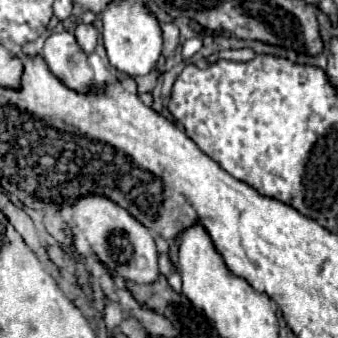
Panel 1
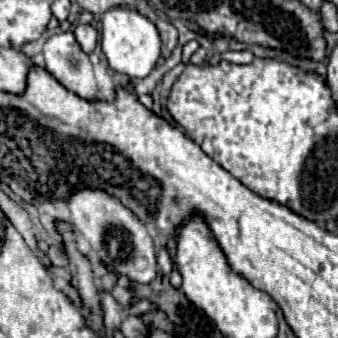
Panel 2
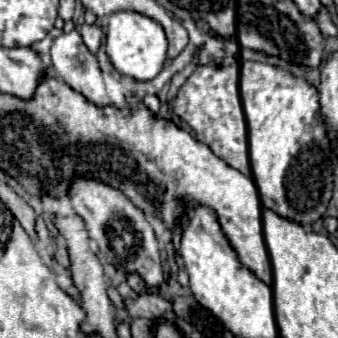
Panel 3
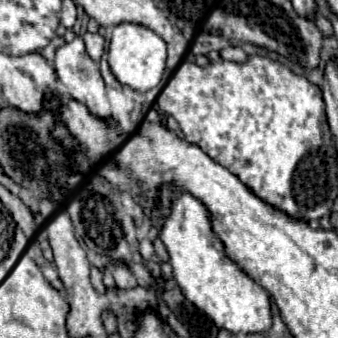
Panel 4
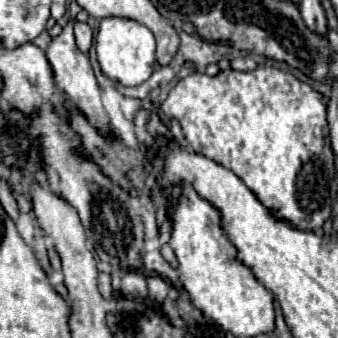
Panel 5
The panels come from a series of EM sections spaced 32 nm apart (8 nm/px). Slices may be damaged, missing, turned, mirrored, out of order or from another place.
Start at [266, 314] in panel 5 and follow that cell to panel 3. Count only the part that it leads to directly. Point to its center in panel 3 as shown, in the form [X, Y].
[225, 289]

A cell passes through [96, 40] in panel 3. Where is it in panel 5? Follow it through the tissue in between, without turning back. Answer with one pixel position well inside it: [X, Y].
[84, 34]

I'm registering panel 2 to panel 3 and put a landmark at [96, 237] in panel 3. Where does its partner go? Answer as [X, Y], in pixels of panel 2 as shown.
[88, 237]

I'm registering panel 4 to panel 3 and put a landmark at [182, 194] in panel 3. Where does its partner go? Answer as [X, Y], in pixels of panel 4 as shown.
[167, 186]

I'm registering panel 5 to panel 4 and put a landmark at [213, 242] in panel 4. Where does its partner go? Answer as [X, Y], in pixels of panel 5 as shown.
[220, 248]

